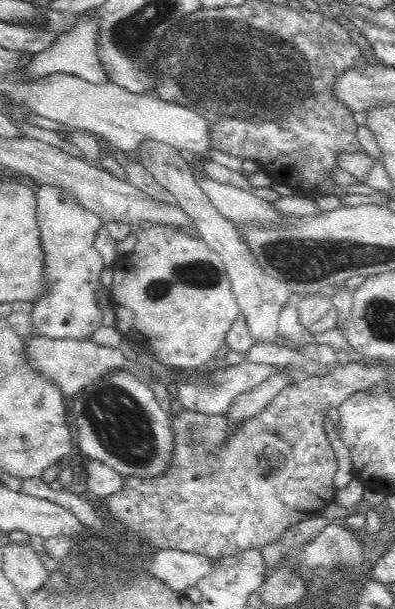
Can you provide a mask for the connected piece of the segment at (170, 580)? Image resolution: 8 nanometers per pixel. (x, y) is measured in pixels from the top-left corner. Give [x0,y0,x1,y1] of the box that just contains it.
[143,549,213,592]

